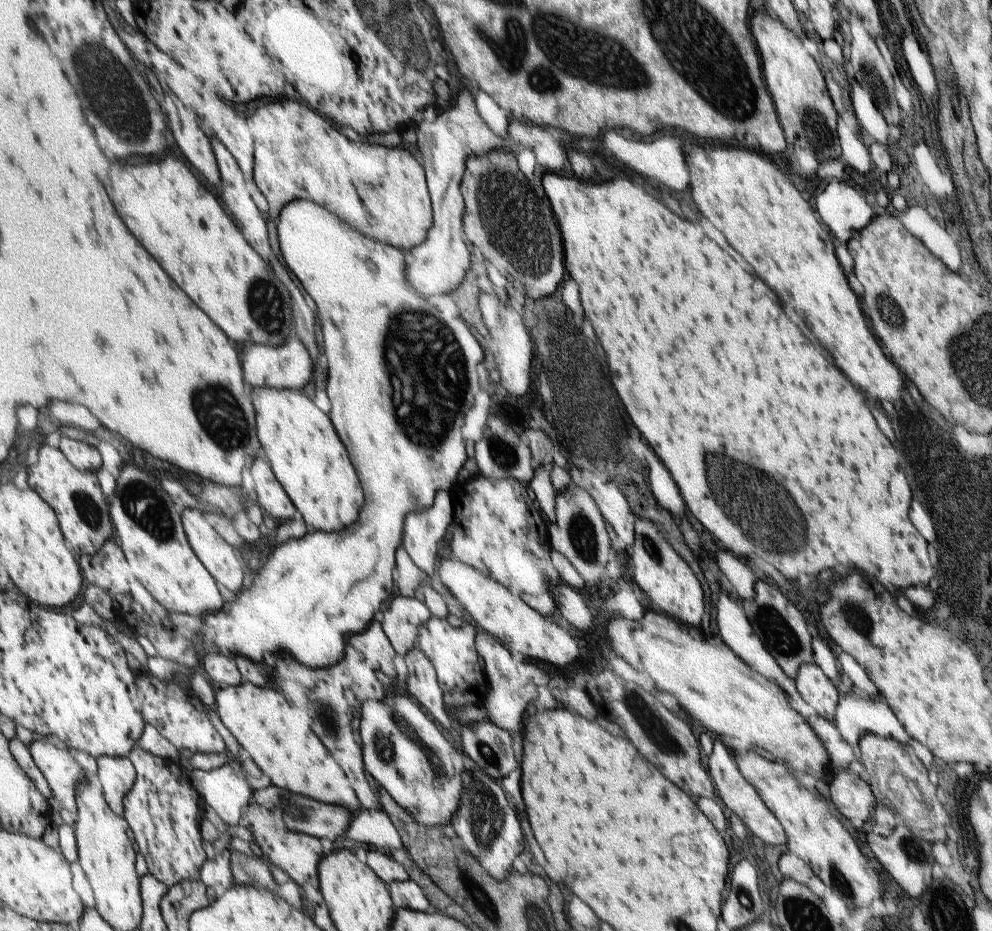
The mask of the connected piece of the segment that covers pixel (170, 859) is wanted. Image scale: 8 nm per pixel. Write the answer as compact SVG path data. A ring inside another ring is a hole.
M138 747L131 759L139 772L133 791L125 800L125 817L135 833L140 852L154 873L172 888L187 881L202 880L202 871L209 862L204 848L204 805L201 790L180 762L152 754Z

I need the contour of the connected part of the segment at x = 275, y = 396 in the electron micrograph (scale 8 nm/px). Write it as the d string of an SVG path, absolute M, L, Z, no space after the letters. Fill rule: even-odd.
M257 388L253 390L252 395L257 406L259 437L263 448L269 456L277 477L303 514L310 530L326 530L331 533L336 530L345 531L356 525L365 498L356 465L332 416L320 410L312 398L304 394L304 389Z

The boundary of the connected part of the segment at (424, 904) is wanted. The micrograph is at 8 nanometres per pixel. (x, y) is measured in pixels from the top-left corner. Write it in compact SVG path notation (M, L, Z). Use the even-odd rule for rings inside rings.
M394 880L386 884L392 899L392 908L409 908L423 913L435 912L430 901L425 897L424 891L412 880Z

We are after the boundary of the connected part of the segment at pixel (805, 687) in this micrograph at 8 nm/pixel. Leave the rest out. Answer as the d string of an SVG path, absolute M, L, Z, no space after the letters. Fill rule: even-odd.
M815 662L802 663L794 682L796 683L800 696L816 710L817 714L827 721L834 722L838 706L838 690L836 690L836 686L832 684L832 681L826 678L826 672Z

